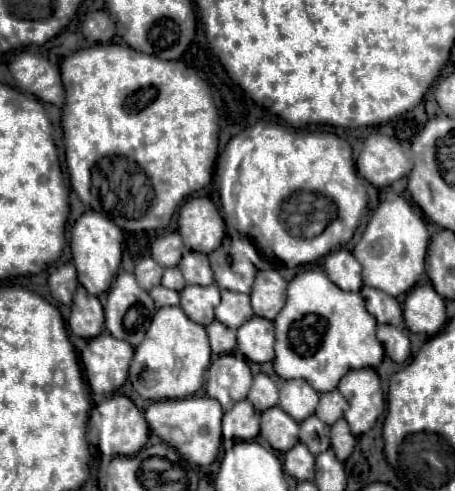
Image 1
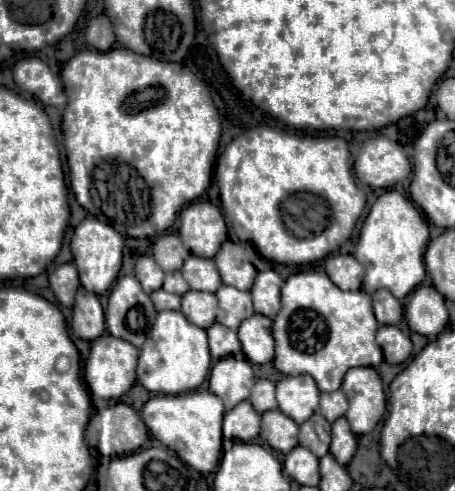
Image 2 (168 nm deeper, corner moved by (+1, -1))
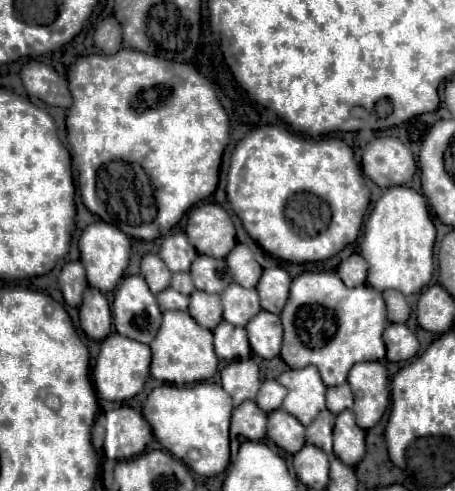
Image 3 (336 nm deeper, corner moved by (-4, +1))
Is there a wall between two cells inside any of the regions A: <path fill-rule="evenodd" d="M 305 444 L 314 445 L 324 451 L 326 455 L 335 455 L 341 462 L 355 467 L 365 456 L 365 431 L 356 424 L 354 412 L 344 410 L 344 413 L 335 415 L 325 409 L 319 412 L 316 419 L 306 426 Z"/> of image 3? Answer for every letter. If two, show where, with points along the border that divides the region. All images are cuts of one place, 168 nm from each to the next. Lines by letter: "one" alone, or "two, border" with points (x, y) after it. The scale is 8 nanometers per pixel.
A: two, border (336, 415), (333, 425), (333, 454)

